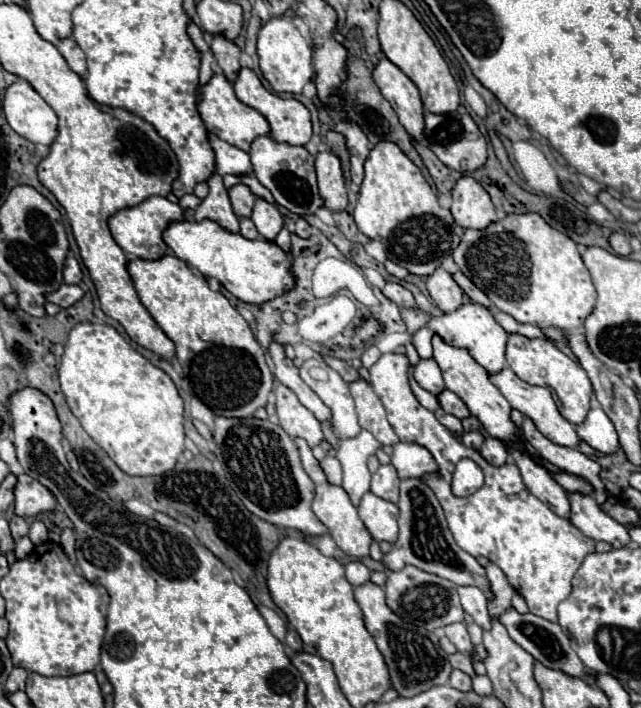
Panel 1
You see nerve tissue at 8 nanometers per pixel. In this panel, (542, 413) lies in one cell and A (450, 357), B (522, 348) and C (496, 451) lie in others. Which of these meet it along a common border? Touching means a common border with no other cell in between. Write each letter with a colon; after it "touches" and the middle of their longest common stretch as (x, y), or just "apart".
A: touches (499, 391)
B: touches (544, 387)
C: apart

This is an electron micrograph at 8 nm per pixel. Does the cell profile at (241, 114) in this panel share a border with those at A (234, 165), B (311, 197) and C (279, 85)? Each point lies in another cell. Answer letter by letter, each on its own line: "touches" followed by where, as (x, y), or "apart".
A: touches (227, 142)
B: touches (254, 139)
C: apart

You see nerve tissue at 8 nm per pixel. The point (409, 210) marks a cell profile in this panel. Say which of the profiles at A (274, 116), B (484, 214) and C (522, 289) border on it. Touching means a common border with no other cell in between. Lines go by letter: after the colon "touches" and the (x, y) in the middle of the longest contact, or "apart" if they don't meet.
A: apart
B: touches (451, 215)
C: touches (456, 246)

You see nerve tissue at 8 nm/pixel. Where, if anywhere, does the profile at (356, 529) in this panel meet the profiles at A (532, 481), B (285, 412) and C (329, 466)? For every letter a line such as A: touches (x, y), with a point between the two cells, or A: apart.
A: apart
B: touches (306, 442)
C: touches (326, 476)

